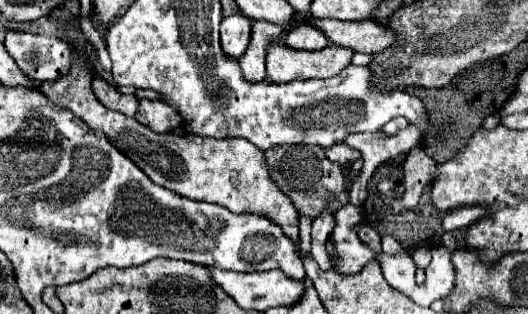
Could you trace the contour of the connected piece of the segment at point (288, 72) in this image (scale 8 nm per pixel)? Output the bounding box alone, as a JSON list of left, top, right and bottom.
[266,42,352,84]

